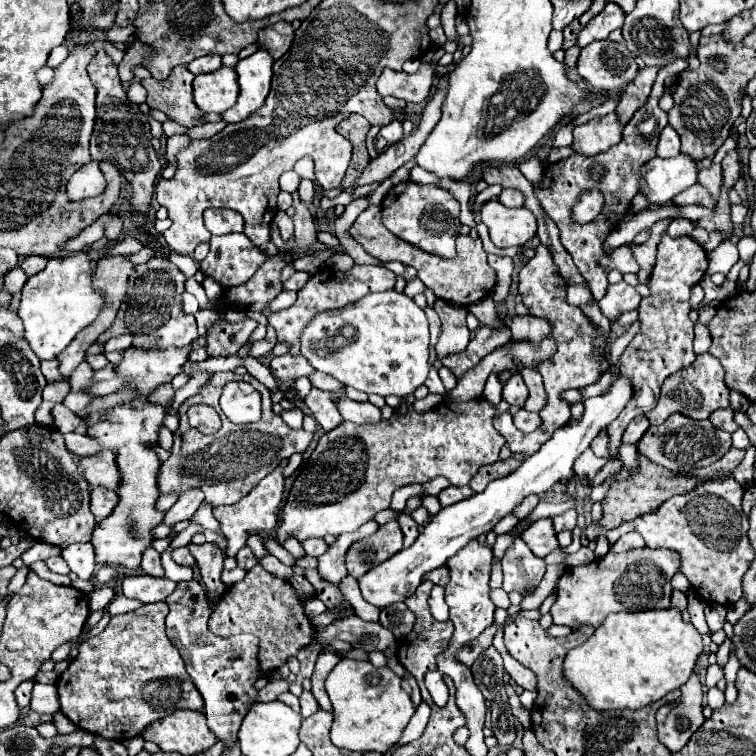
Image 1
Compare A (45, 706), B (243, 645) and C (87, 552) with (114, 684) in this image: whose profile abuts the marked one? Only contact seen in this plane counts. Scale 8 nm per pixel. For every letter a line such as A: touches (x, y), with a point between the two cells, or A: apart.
A: touches (57, 697)
B: touches (181, 657)
C: apart

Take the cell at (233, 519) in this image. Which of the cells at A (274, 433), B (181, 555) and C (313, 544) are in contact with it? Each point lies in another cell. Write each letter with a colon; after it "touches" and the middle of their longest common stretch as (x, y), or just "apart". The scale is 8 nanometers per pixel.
A: touches (249, 492)
B: apart
C: apart

